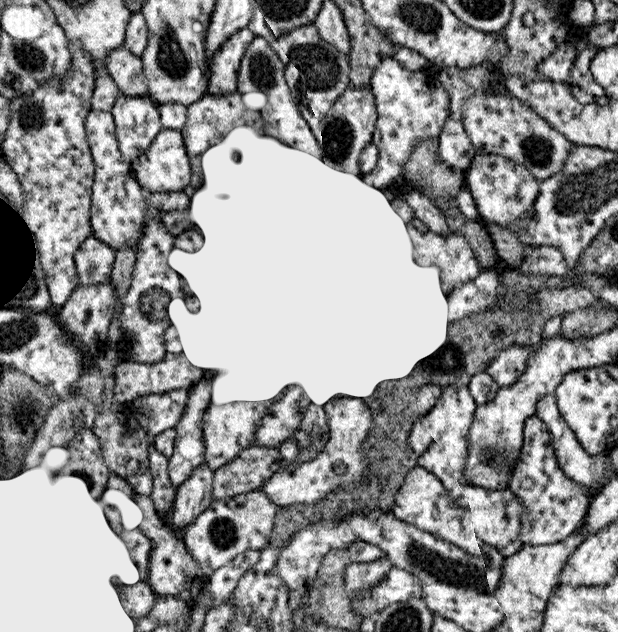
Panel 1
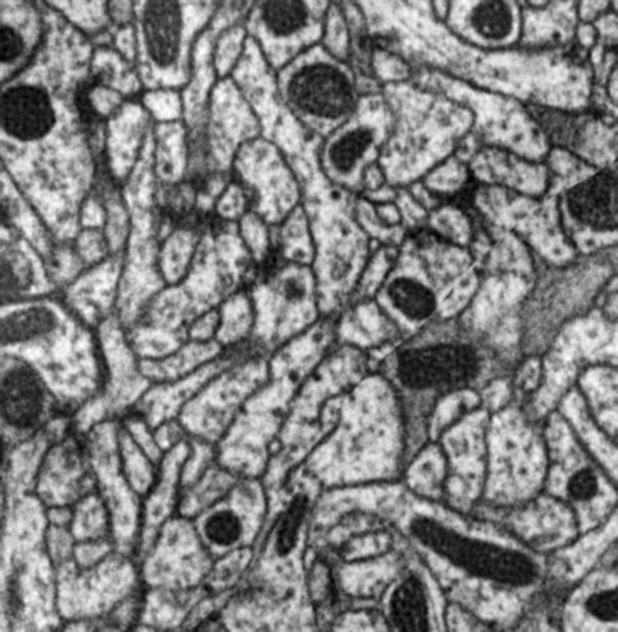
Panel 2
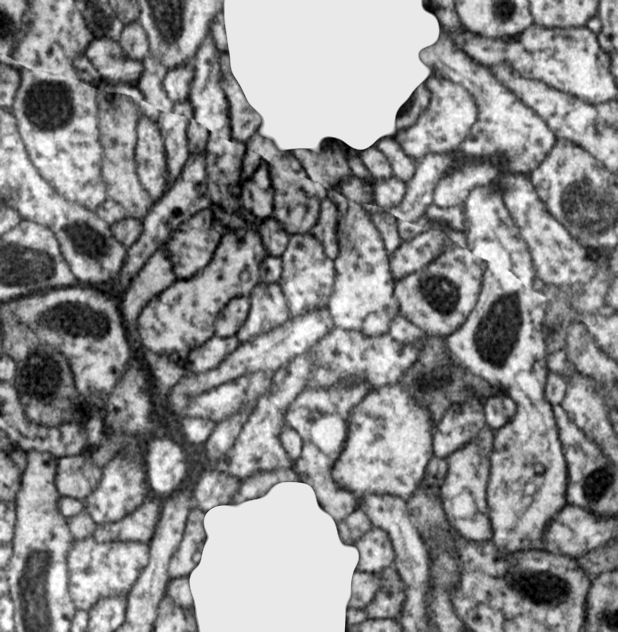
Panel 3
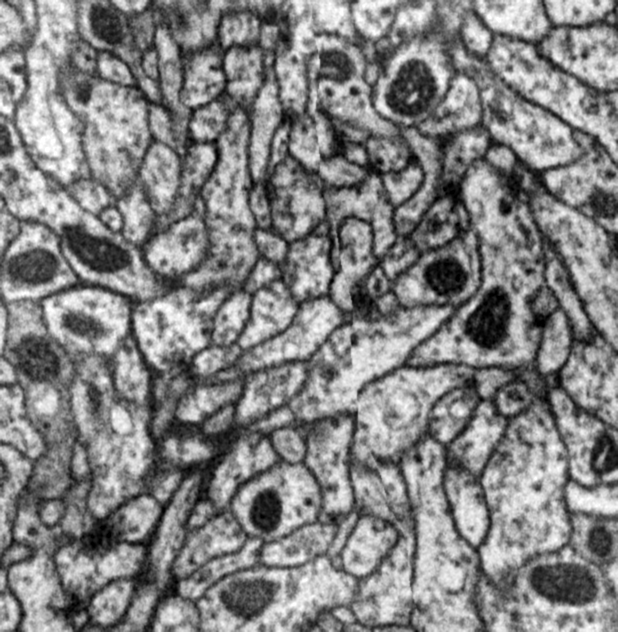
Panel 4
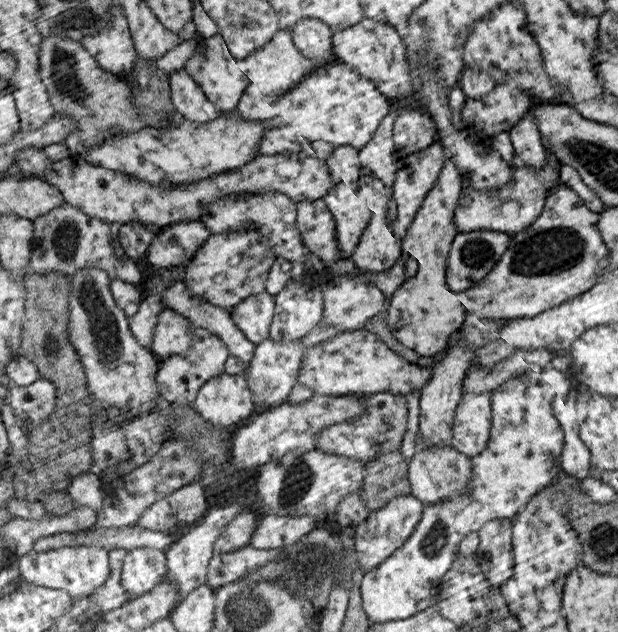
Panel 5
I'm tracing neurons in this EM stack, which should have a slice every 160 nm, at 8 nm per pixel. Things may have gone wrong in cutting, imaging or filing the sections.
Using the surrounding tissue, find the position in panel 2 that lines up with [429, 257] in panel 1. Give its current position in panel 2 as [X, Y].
[426, 278]

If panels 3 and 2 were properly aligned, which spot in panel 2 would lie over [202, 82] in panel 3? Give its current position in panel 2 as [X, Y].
[202, 95]

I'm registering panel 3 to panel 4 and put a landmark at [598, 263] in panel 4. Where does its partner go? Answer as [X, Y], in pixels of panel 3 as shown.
[592, 267]

